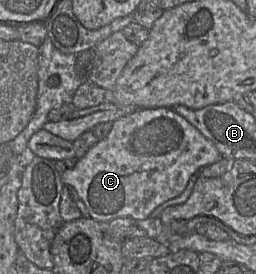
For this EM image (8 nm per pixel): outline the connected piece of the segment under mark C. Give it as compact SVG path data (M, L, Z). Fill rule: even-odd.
M139 109L112 122L109 134L94 144L73 168L66 169L60 177L64 186L76 190L90 218L108 223L124 217L141 221L149 218L159 205L178 197L193 174L216 163L221 157L216 146L174 109Z

